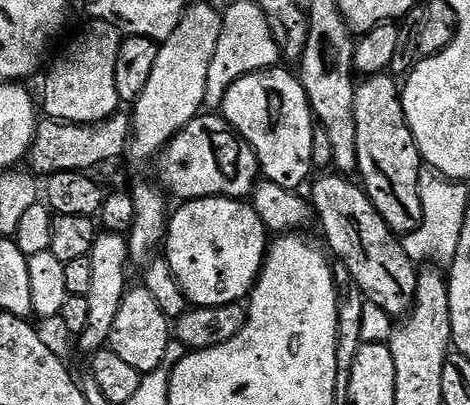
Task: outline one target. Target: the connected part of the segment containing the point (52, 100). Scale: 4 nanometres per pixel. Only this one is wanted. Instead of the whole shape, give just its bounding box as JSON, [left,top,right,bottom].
[44,19,123,125]

